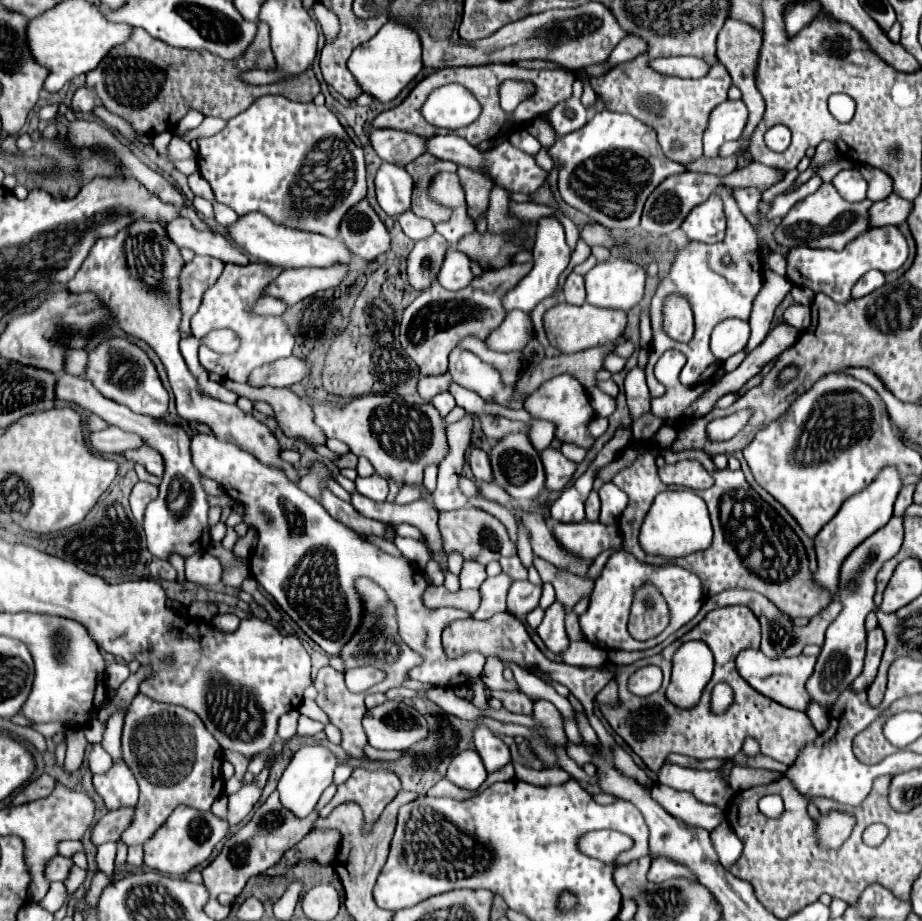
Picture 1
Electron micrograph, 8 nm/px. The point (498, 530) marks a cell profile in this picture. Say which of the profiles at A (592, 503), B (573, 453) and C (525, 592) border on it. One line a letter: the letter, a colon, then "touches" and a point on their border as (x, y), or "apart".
A: apart
B: apart
C: apart

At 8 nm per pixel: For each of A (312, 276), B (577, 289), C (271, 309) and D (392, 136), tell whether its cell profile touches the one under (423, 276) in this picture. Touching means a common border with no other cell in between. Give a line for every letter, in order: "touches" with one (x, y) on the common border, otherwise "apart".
A: apart
B: apart
C: apart
D: apart

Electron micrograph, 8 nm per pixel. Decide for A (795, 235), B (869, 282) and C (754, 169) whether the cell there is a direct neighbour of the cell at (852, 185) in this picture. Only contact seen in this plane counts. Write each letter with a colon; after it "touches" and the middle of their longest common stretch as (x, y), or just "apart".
A: touches (843, 197)
B: apart
C: apart

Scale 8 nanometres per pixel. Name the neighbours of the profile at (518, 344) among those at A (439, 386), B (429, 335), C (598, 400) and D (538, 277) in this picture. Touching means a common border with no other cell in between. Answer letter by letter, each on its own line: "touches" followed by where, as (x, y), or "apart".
A: apart
B: touches (496, 327)
C: apart
D: touches (518, 310)

